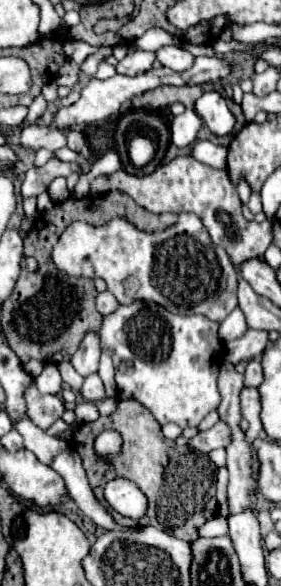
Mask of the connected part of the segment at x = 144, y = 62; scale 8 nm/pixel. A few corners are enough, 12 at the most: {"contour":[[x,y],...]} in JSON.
{"contour":[[129,51],[117,73],[139,75],[151,69],[155,53]]}

